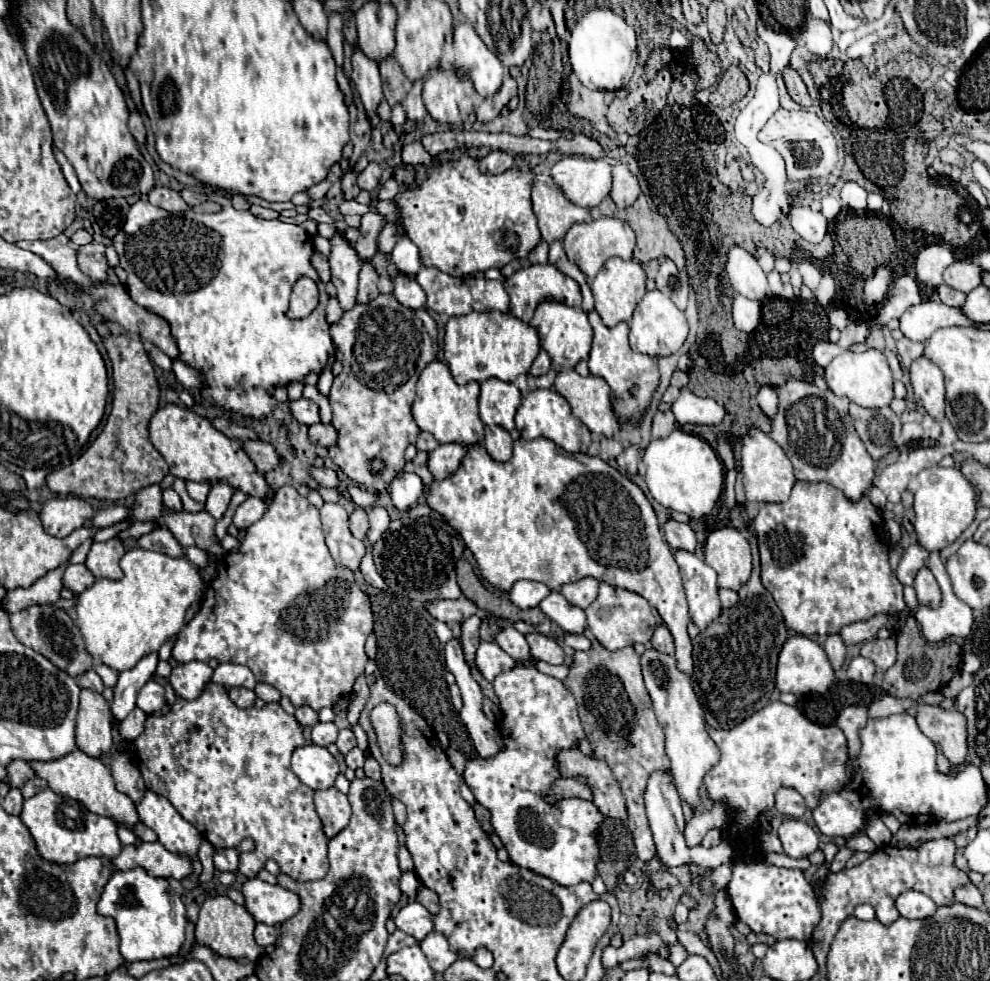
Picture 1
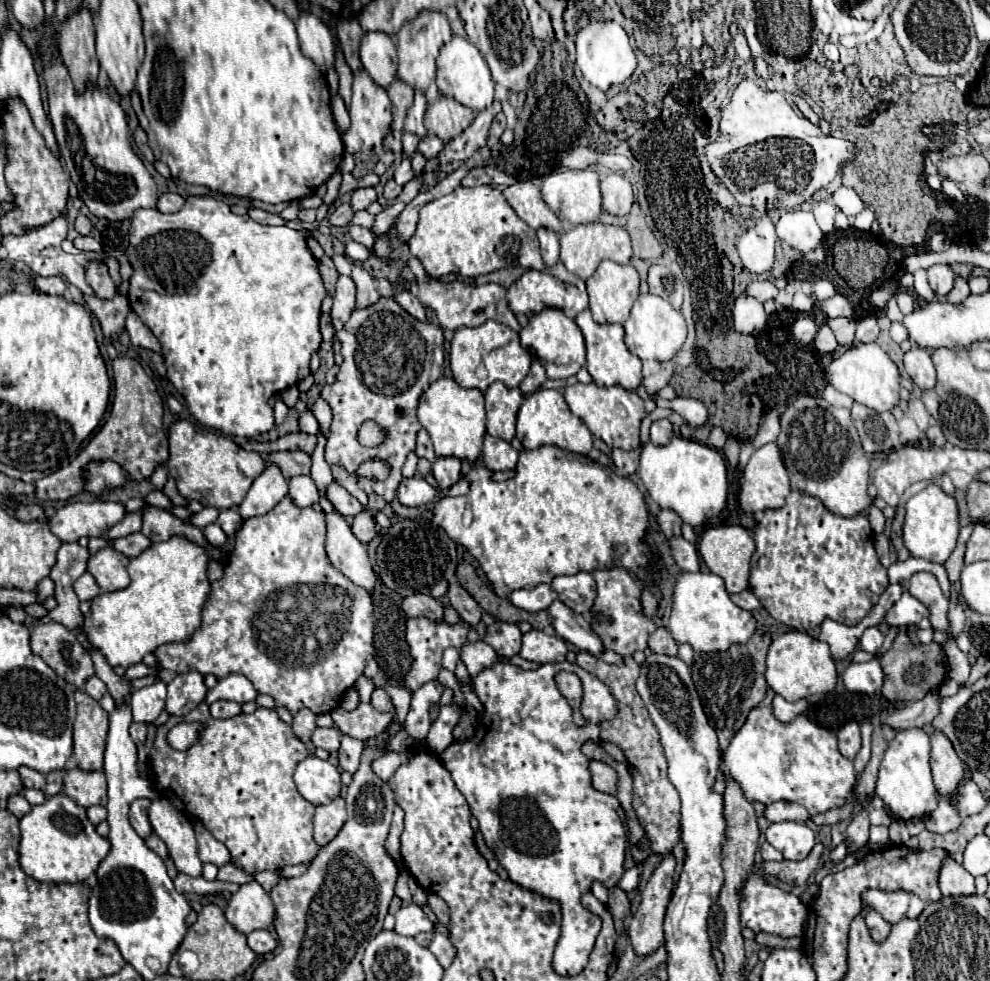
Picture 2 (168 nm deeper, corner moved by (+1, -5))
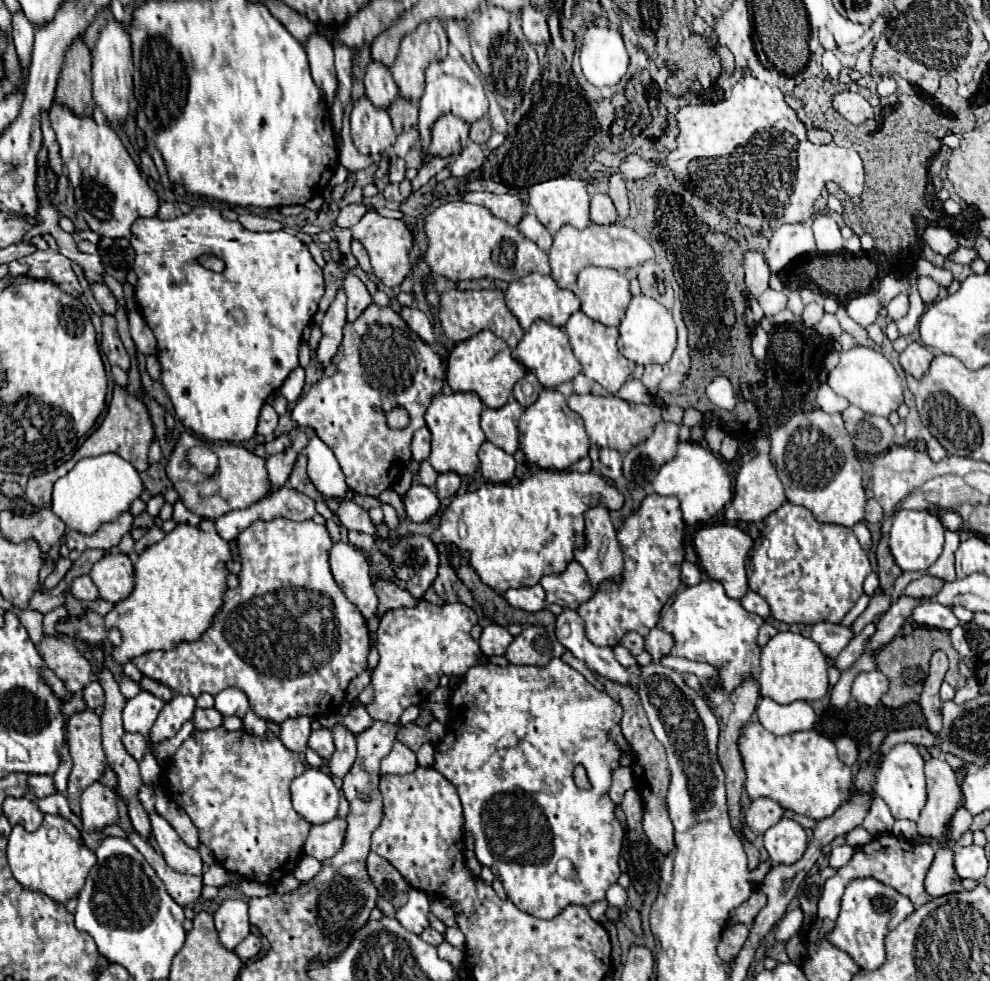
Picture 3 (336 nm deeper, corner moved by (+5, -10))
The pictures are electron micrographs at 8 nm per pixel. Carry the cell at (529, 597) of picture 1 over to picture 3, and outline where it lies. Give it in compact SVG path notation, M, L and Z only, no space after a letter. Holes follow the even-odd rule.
M540 585L522 587L522 589L508 589L504 593L504 599L512 607L522 609L522 611L542 611L542 609L548 609L554 615L558 615L562 611L560 605L552 605L552 603L546 601L546 591Z

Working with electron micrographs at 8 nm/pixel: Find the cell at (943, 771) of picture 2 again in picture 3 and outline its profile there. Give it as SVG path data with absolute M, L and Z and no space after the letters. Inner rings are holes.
M930 757L924 771L928 801L918 819L918 833L938 839L946 831L946 823L952 813L960 807L962 791L954 769L946 763L944 757Z

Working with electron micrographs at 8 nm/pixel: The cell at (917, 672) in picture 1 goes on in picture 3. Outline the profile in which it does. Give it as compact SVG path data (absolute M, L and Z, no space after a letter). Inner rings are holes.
M916 627L914 633L910 637L904 637L904 635L896 635L876 657L876 663L878 663L878 669L888 677L890 681L890 687L888 691L884 693L882 697L882 703L886 707L902 707L910 701L916 701L920 697L920 691L922 691L922 685L928 677L928 663L930 663L930 657L936 649L948 649L950 647L950 637L946 631L940 631L940 629L928 629L928 627Z

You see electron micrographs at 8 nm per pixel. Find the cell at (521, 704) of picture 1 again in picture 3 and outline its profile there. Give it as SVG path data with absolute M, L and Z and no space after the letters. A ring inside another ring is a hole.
M552 659L548 665L544 667L536 667L536 665L508 665L508 667L498 667L498 665L476 665L472 667L464 677L462 683L456 687L456 691L452 691L450 697L450 721L448 721L448 733L444 737L442 743L436 745L436 763L434 769L440 771L452 785L456 785L456 791L460 795L462 807L464 807L464 829L470 831L474 835L476 841L476 857L482 865L490 867L492 873L496 877L500 877L508 899L512 903L516 903L518 909L538 917L538 919L552 919L556 915L560 915L568 905L586 905L590 907L594 901L600 901L606 897L606 891L610 889L610 885L614 885L620 877L620 867L618 867L618 857L620 857L620 849L622 849L622 839L624 839L624 829L620 825L620 821L614 815L616 805L608 799L608 787L612 781L612 771L618 767L618 759L620 759L620 751L618 747L608 739L608 731L612 725L620 723L622 719L622 707L618 701L614 701L606 691L598 691L592 683L588 683L584 679L582 673L578 673L576 669L572 669L570 665L562 663L562 659ZM576 765L584 765L588 771L588 779L592 783L592 789L580 789L574 783L574 767ZM518 793L528 793L534 797L532 805L524 803L524 807L518 805ZM560 859L568 859L574 867L576 867L576 879L564 879L558 875L558 861Z

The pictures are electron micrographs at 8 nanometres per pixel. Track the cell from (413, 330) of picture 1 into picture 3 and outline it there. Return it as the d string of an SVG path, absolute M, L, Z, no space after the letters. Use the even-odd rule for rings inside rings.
M372 303L360 319L344 325L342 359L336 373L312 385L292 409L292 419L300 427L312 427L334 451L354 493L378 497L412 461L412 435L426 425L424 411L432 395L442 391L444 377L442 359L432 345L424 343L392 307ZM394 407L408 411L408 427L392 429L388 425L386 415Z

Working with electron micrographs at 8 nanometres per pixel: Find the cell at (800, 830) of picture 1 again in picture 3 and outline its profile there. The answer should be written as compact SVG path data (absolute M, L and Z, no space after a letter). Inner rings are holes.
M780 819L774 827L764 833L764 847L770 855L772 865L796 863L806 851L806 831L792 819Z

